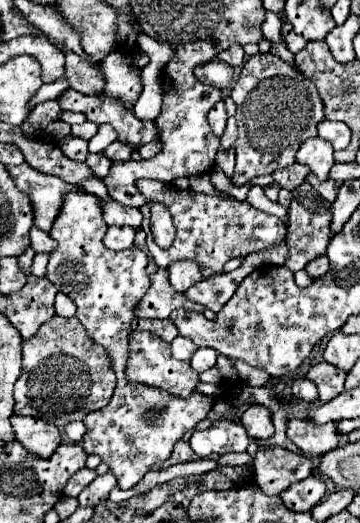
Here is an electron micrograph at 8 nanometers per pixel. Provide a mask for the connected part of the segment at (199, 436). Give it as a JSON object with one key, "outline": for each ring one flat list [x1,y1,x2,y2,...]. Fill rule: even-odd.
{"outline":[[228,416,216,418,208,430,196,430,190,436,192,450,206,458,210,454,226,454,226,452,246,452,250,438,240,422,230,420]]}

